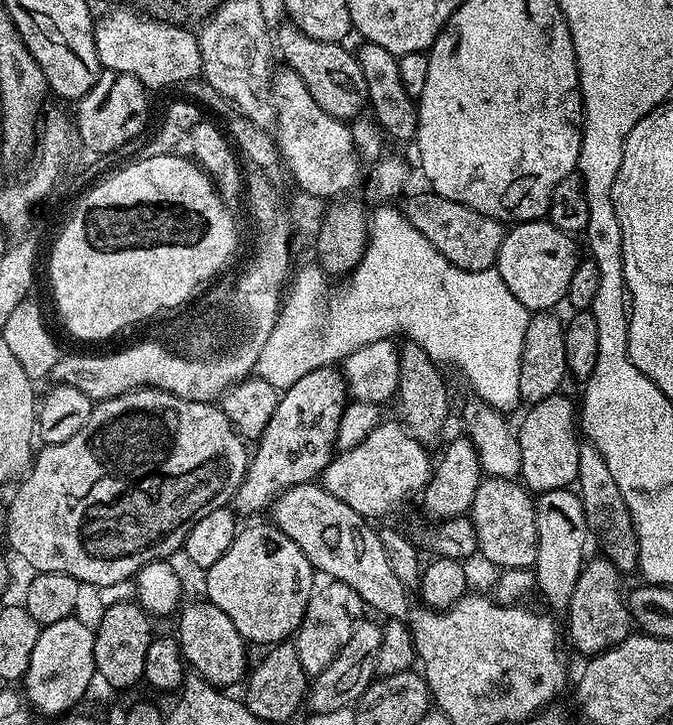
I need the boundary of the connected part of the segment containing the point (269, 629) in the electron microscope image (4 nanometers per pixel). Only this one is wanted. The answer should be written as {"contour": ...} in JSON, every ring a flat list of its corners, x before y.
{"contour":[[271,522,256,524,253,528,241,527,230,550,203,576,207,603,218,606,222,614,228,615,238,634,252,646,271,646,295,637,314,591,312,563]]}

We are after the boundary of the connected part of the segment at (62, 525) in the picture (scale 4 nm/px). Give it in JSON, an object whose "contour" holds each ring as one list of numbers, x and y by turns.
{"contour":[[157,388,139,389,140,405,136,408,136,396,132,394,118,394,109,400,101,400,93,407,88,424,69,438,67,442,44,444,35,453,34,459,26,473,19,481,20,489,12,496,8,504,8,544,32,567,36,572,57,572,72,576,81,585,92,584,93,589,114,586,124,581,131,581,140,568,156,560,164,560,164,552,179,553,184,546,185,538,210,514,210,510,229,507,235,501,236,491,240,489,244,476,248,473,250,448,247,448,245,437,241,436,226,414,215,403,203,404,190,402,186,398,178,398,166,390]]}

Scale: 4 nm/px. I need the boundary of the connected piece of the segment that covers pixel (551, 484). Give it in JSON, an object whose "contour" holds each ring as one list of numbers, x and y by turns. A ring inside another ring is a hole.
{"contour":[[557,394,542,398,542,402,531,405,527,411,516,432,516,441,522,454,519,479,524,487,539,494,575,485,578,450,582,440,578,435,578,412,574,404,571,404,564,394]]}

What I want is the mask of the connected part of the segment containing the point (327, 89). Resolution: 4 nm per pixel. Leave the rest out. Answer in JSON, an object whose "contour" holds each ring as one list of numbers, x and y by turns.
{"contour":[[284,22,280,29,275,29,274,40,278,45,279,55,280,52,284,55,283,63,302,78,310,96,322,110,345,122,363,113,368,102,368,87,362,74,362,66,351,51,348,53,344,49,343,43,331,44,318,38,310,38,291,22]]}

